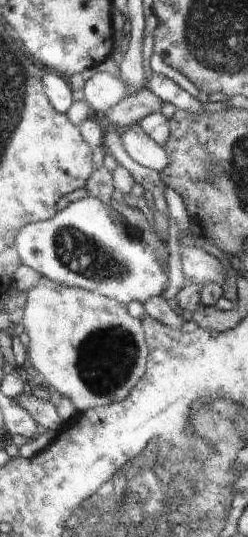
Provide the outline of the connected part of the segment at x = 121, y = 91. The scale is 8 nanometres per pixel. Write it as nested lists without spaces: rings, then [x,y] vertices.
[[[92,71],[85,80],[84,89],[78,96],[88,102],[93,113],[104,114],[110,107],[119,103],[120,99],[128,97],[128,89],[122,81],[122,75]]]

